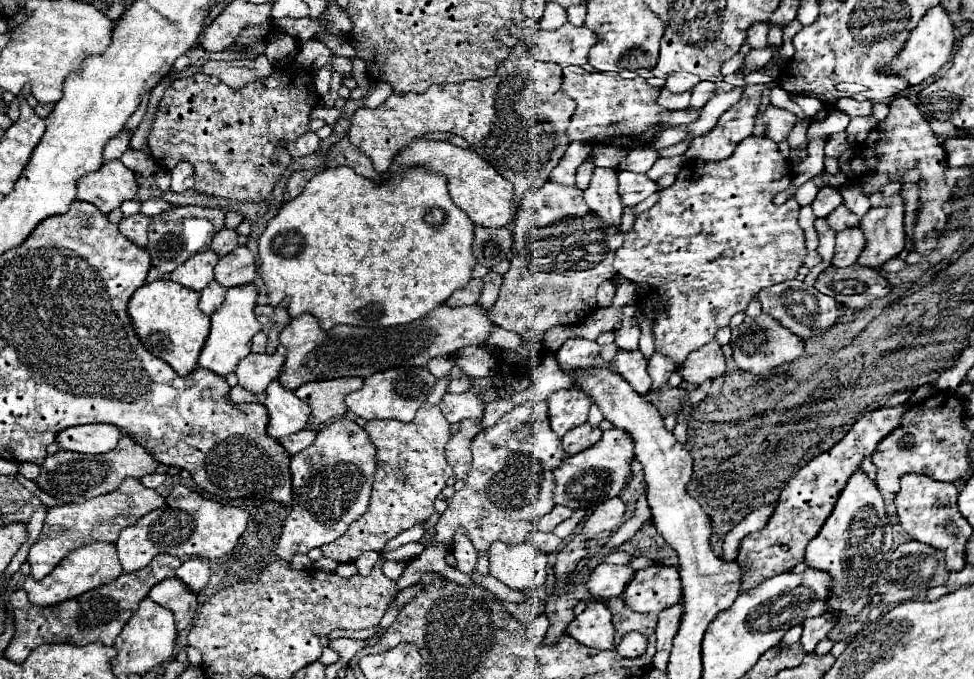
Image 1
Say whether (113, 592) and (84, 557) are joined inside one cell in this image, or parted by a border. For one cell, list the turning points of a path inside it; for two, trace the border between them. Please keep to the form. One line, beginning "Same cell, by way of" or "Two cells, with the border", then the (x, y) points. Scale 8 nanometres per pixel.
Two cells, with the border (54, 606), (55, 604), (65, 602), (65, 600), (79, 597), (89, 590), (99, 588), (99, 586), (114, 582), (123, 572)

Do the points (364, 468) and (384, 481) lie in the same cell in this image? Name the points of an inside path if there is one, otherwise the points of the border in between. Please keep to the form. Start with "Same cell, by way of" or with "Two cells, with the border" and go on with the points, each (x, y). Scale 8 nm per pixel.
Two cells, with the border (351, 525), (355, 520), (362, 518), (363, 514), (367, 513), (377, 471), (377, 449), (369, 433), (364, 428)

